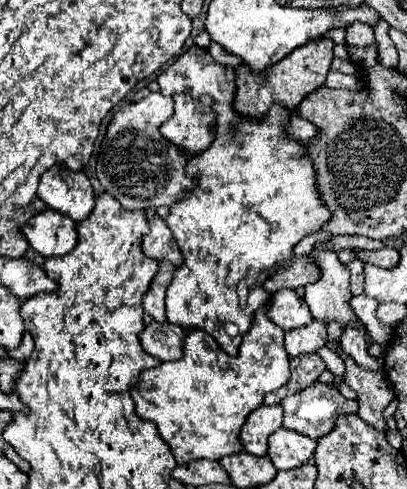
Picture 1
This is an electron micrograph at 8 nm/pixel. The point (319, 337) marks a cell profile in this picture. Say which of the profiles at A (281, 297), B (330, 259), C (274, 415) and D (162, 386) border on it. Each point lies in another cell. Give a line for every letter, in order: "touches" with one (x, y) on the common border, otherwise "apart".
A: touches (299, 326)
B: touches (319, 321)
C: apart
D: touches (285, 347)

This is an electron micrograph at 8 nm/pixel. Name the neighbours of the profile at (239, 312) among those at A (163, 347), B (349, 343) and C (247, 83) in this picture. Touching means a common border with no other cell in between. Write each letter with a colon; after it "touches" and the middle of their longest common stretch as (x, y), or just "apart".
A: touches (176, 324)
B: apart
C: touches (251, 117)

